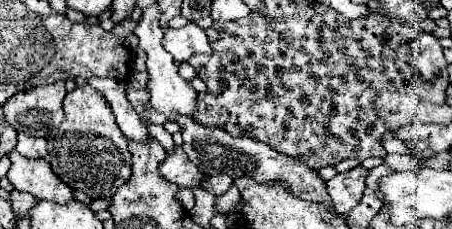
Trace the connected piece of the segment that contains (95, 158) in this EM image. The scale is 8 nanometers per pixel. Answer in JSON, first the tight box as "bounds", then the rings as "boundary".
{"bounds":[48,85,130,199],"boundary":[[[90,85],[76,87],[64,99],[66,121],[48,135],[48,161],[52,171],[74,191],[86,193],[90,199],[106,199],[130,179],[128,141],[116,127],[114,115],[104,97]]]}

